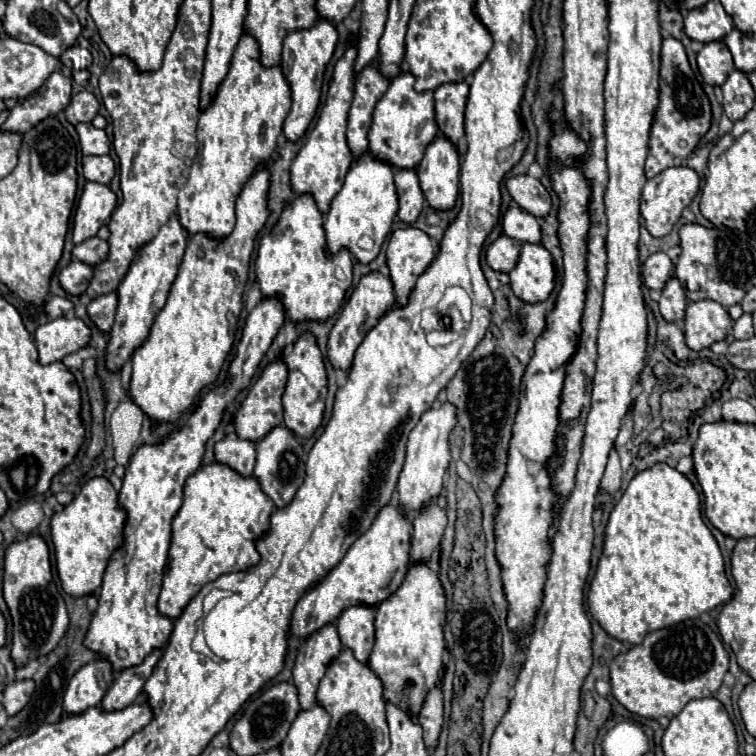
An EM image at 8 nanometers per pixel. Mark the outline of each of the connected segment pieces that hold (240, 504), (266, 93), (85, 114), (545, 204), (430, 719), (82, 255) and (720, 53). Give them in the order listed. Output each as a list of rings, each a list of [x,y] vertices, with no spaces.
[[[215,462],[215,464],[203,466],[193,476],[189,476],[185,482],[185,490],[183,490],[183,506],[173,518],[169,564],[163,574],[163,588],[161,588],[159,602],[157,602],[159,612],[167,616],[169,620],[177,620],[183,608],[207,582],[217,580],[219,576],[229,574],[229,572],[241,572],[241,570],[249,570],[257,566],[261,560],[257,552],[257,542],[259,538],[267,534],[269,518],[273,510],[275,506],[271,504],[271,498],[263,494],[255,478],[243,478],[223,464]]]
[[[243,32],[225,80],[217,86],[209,106],[201,110],[197,156],[187,184],[179,190],[177,214],[189,236],[205,232],[211,238],[223,238],[233,230],[235,200],[255,166],[273,156],[289,108],[291,88],[281,66],[263,66],[257,40]]]
[[[83,90],[79,94],[74,94],[71,97],[71,104],[65,110],[66,118],[71,124],[79,124],[79,122],[89,122],[93,120],[99,110],[99,102],[97,98]]]
[[[521,174],[521,176],[509,178],[505,186],[507,186],[511,198],[529,214],[533,214],[533,216],[547,216],[549,214],[551,196],[537,178]]]
[[[433,688],[427,694],[417,720],[419,720],[419,726],[423,728],[425,746],[429,752],[433,752],[437,746],[437,740],[439,740],[441,726],[443,726],[443,694],[439,688]]]
[[[95,236],[95,238],[89,238],[89,240],[81,242],[81,244],[77,244],[73,248],[73,256],[77,260],[89,264],[89,266],[97,266],[97,264],[107,260],[109,244],[107,244],[107,240],[101,240],[99,236]]]
[[[721,40],[705,44],[701,48],[701,52],[697,54],[697,66],[703,80],[711,86],[721,86],[727,80],[727,76],[735,70],[731,52]]]

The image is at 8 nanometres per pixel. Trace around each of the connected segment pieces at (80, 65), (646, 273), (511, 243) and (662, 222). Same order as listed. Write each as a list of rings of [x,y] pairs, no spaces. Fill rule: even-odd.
[[[73,46],[71,50],[67,50],[63,56],[61,56],[61,62],[65,66],[69,66],[71,70],[83,70],[91,64],[91,54],[79,46]]]
[[[655,252],[643,262],[643,284],[651,290],[661,290],[663,284],[673,276],[673,264],[665,252]]]
[[[499,236],[487,248],[487,264],[497,272],[509,272],[517,264],[519,248],[521,246],[517,240],[511,240],[507,236]]]
[[[687,166],[667,168],[661,174],[657,174],[655,178],[647,180],[643,186],[643,192],[641,192],[641,216],[643,216],[643,226],[647,228],[647,232],[655,238],[667,236],[671,232],[671,228],[675,226],[675,222],[681,218],[683,208],[691,204],[697,190],[699,190],[699,176],[695,170],[691,170]]]

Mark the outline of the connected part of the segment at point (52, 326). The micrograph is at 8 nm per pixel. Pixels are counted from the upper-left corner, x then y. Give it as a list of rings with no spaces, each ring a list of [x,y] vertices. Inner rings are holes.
[[[61,316],[41,324],[33,338],[39,350],[39,362],[53,364],[87,346],[91,340],[91,330],[81,318]]]

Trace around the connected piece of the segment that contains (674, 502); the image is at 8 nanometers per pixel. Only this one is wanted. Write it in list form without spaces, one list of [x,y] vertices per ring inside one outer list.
[[[655,464],[639,472],[623,492],[605,526],[605,544],[597,572],[589,586],[587,604],[599,626],[621,642],[641,644],[649,632],[669,628],[729,602],[733,590],[725,576],[721,550],[701,518],[701,500],[693,484],[675,468]]]

